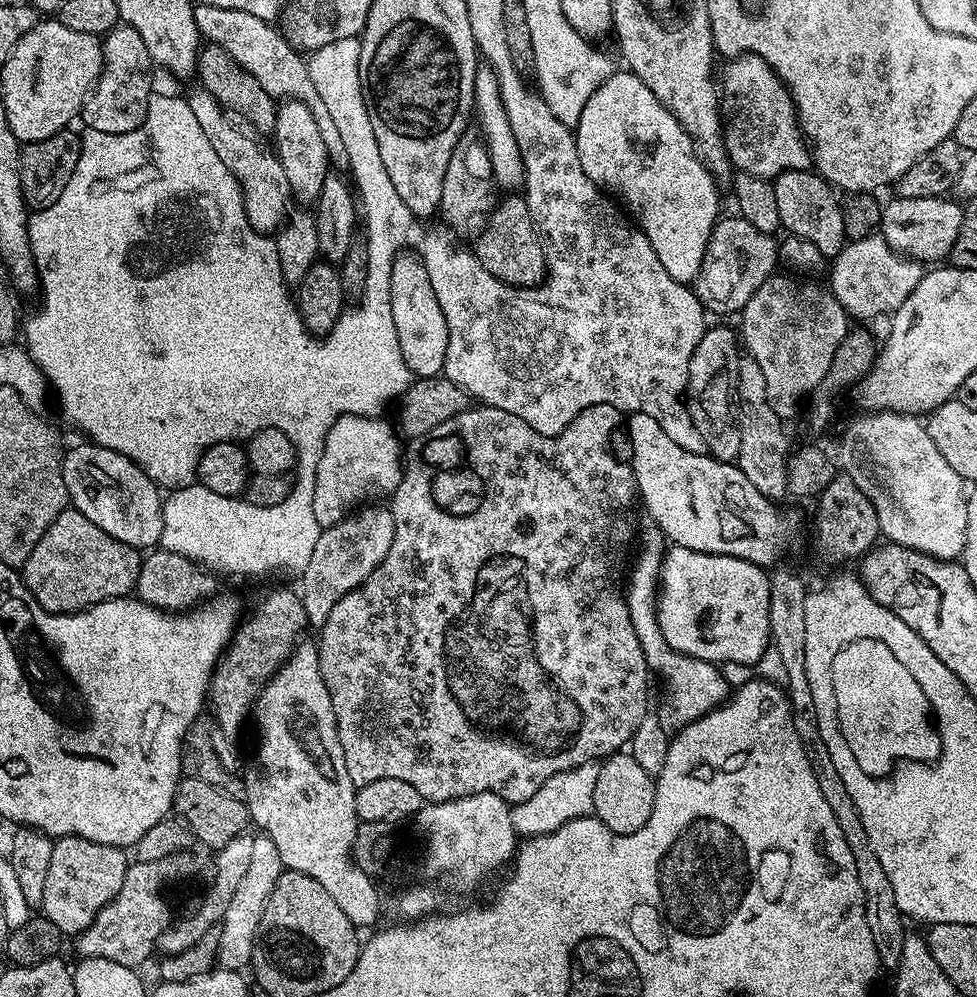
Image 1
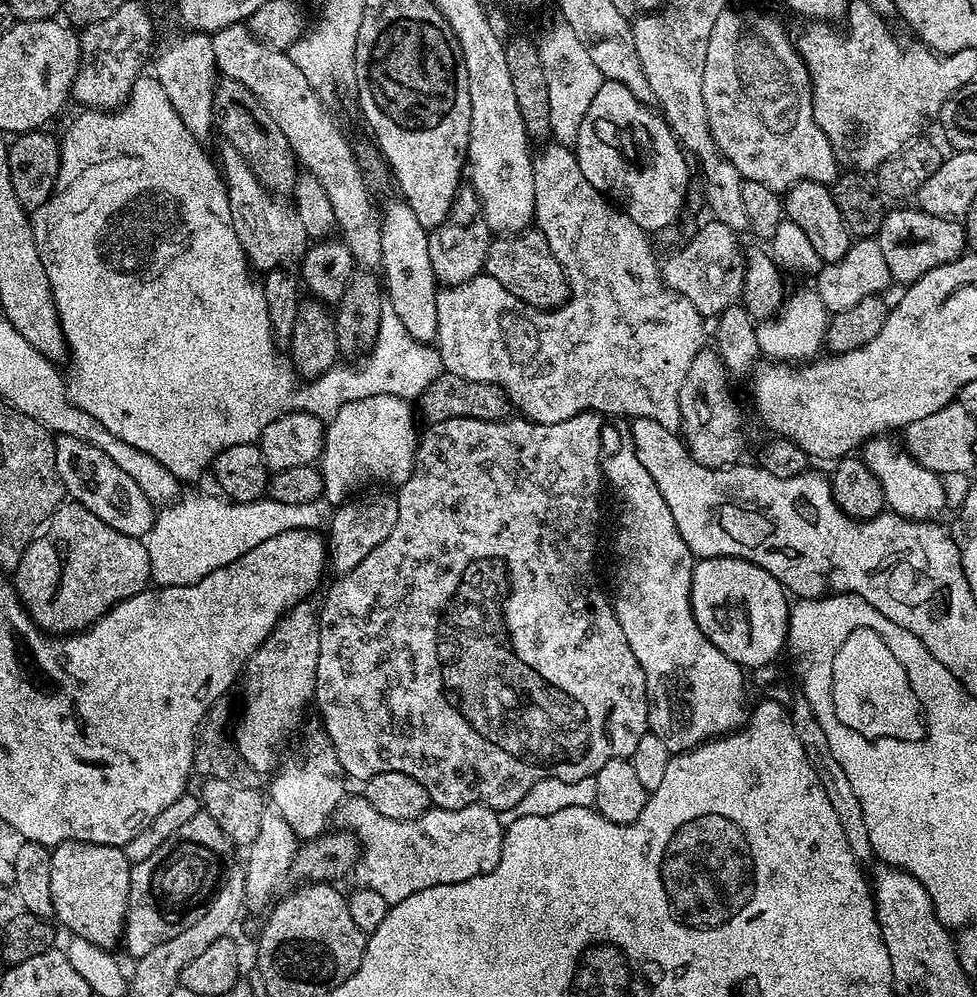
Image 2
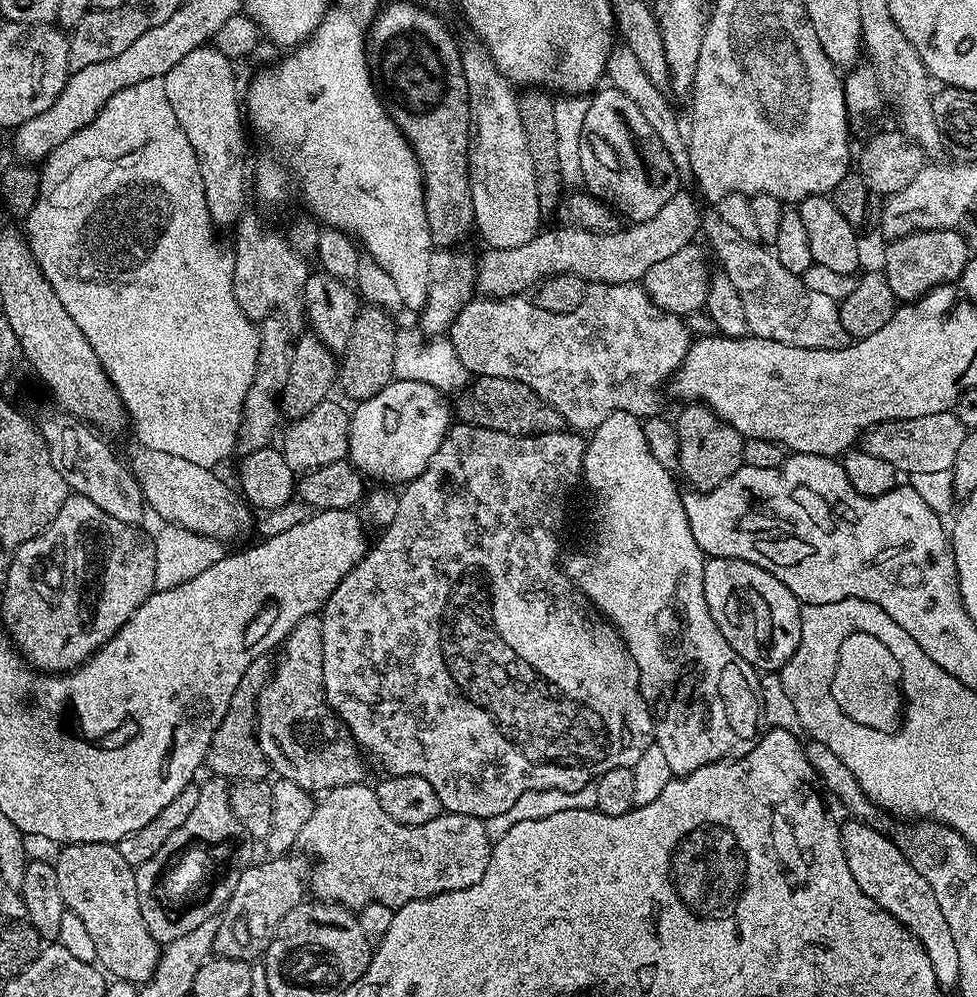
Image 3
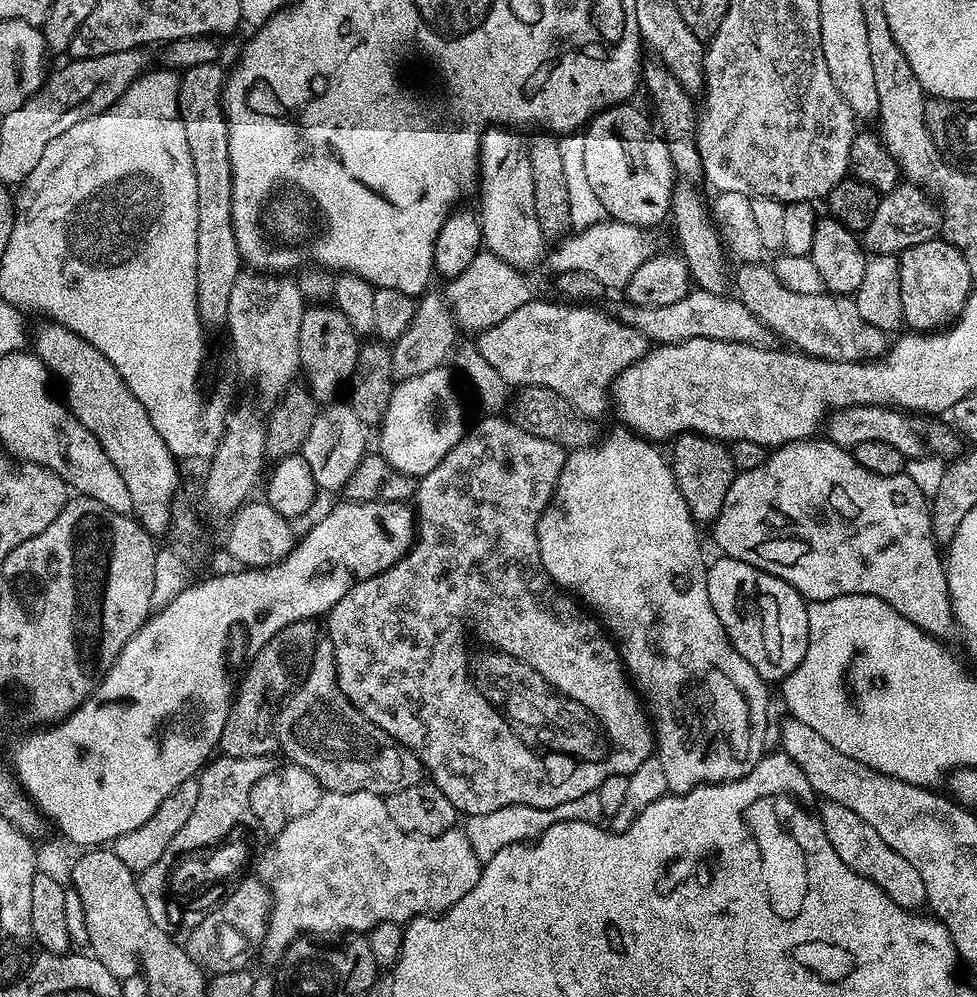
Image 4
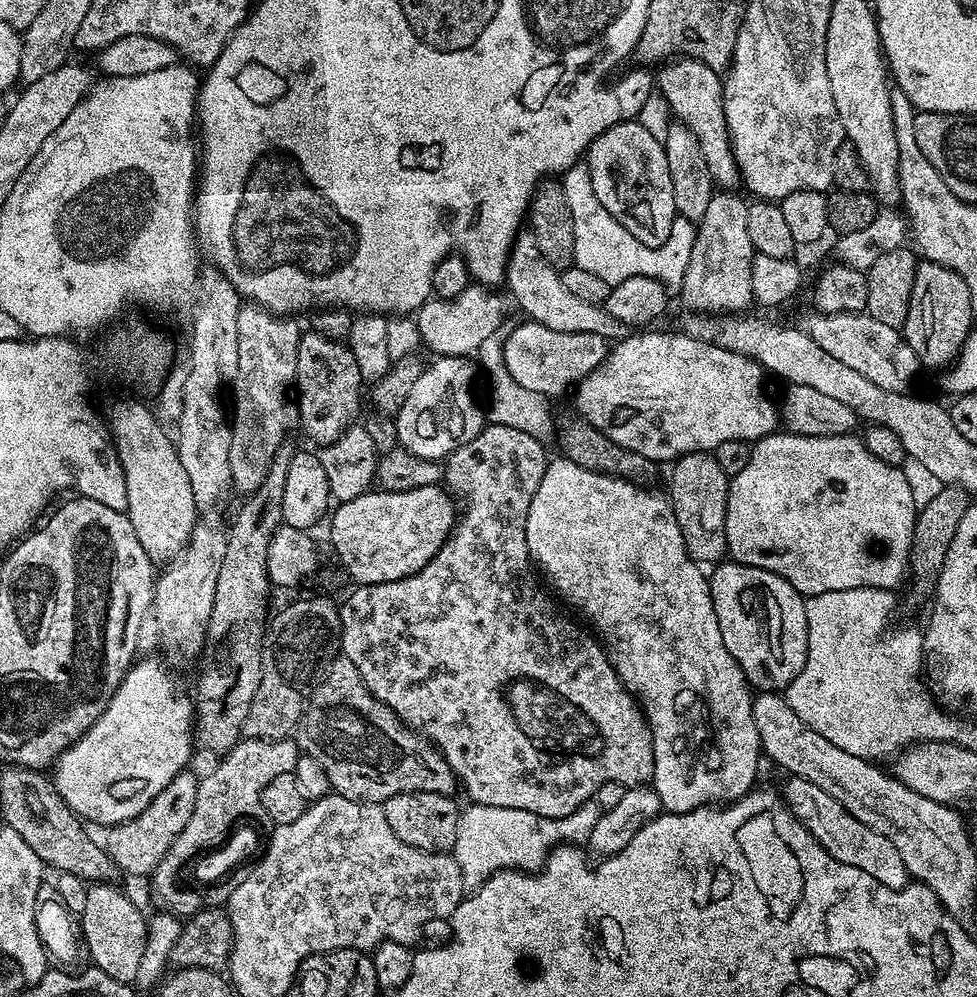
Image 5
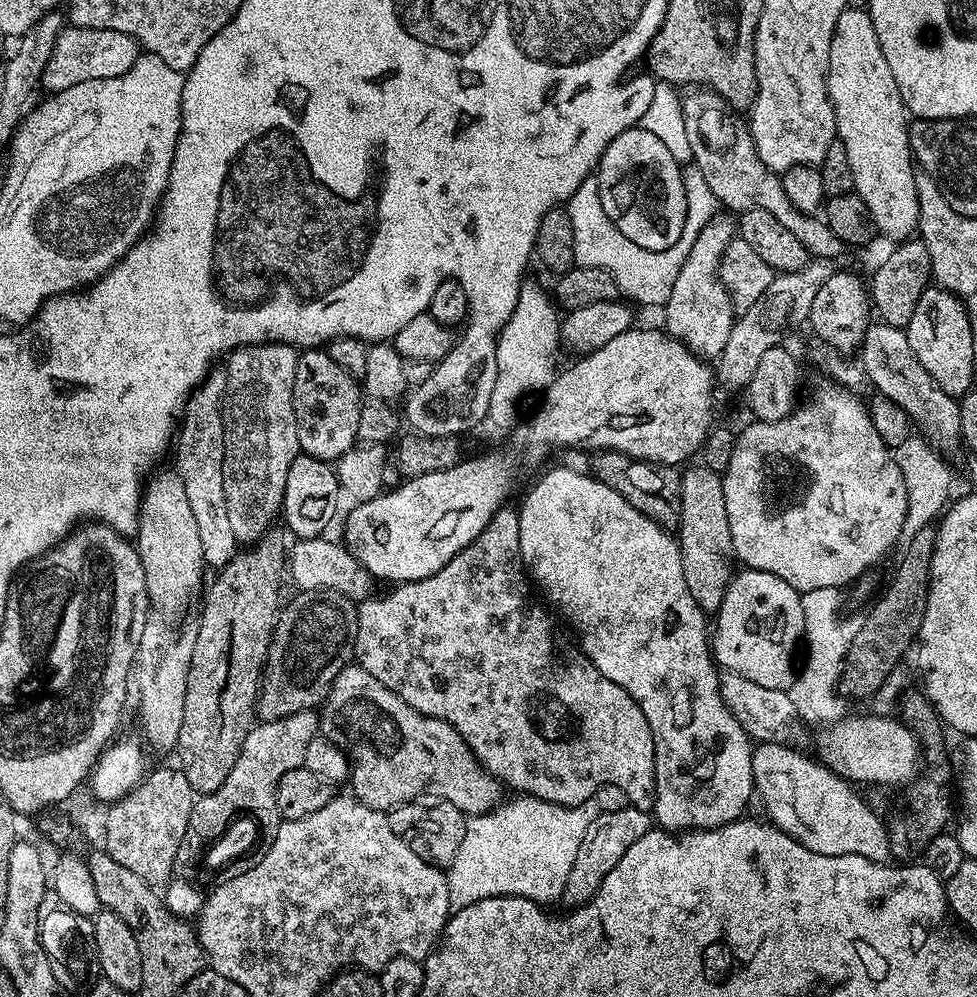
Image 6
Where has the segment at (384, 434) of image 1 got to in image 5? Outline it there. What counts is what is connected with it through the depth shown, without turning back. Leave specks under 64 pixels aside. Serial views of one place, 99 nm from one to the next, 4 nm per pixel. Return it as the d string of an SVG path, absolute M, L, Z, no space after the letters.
M442 356L433 361L432 365L429 363L425 367L418 382L414 382L414 387L411 388L410 395L406 397L402 410L398 410L394 419L396 433L400 439L399 447L405 448L407 452L423 460L443 461L454 450L458 450L458 446L470 442L470 438L474 438L482 431L486 423L486 412L482 407L481 397L477 395L472 400L472 408L460 408L456 416L452 416L452 412L444 416L444 400L456 400L456 384L478 384L478 364L475 359L466 356Z

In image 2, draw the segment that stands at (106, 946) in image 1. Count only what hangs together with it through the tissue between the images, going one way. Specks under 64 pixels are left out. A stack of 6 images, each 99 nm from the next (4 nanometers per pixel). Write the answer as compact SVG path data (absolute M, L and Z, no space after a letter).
M201 810L198 814L194 814L194 818L190 818L190 822L186 822L186 826L178 829L178 834L174 834L166 842L162 842L162 846L158 846L158 850L154 850L154 854L150 854L150 858L146 858L146 862L138 862L132 866L130 874L130 894L128 895L128 919L124 926L124 935L122 937L122 948L132 955L132 958L139 958L150 954L150 950L154 950L154 946L162 946L162 942L166 942L175 934L173 927L169 925L165 919L161 919L161 914L156 913L155 903L153 903L153 895L150 894L148 880L151 879L152 869L160 860L167 856L173 848L176 848L182 838L192 838L192 840L200 840L206 846L221 850L233 850L234 845L228 838L222 838L223 832L216 830L218 826L214 826L214 822L210 822L210 814Z

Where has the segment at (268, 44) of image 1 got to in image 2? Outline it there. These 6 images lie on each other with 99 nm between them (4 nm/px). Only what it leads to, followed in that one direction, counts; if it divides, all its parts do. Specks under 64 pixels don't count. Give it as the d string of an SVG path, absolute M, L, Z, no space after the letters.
M244 24L226 26L222 30L211 33L211 37L219 75L234 82L242 82L242 86L246 86L246 90L250 90L250 94L254 94L254 98L262 102L266 114L270 114L270 118L278 122L282 134L286 134L290 146L296 151L297 161L322 182L322 186L326 189L326 198L330 198L330 206L334 209L339 239L343 240L350 250L353 261L364 270L379 269L382 265L382 226L380 225L382 216L378 208L372 205L372 196L368 193L368 184L364 181L364 172L356 161L355 152L328 113L327 106L320 101L321 93L313 88L306 74L298 70L298 66L287 51L262 43Z

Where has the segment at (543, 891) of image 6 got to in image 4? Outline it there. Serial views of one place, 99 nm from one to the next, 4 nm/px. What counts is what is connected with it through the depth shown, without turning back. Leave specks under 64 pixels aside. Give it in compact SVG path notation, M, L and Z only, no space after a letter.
M591 792L554 808L535 808L519 804L518 806L506 806L502 810L490 810L490 814L469 816L466 820L468 825L463 825L462 831L468 835L468 841L476 857L482 862L487 862L490 858L494 858L494 854L498 854L498 850L502 850L502 846L531 841L558 822L581 820L595 824L601 817L602 805L598 802L598 794Z

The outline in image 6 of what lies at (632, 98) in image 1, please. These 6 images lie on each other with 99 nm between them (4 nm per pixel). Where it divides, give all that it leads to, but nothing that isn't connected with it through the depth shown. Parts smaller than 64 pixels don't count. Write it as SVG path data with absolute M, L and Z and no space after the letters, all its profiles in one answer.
M634 127L618 134L614 142L606 146L594 173L598 178L598 190L602 198L602 210L626 234L651 252L661 252L682 234L688 209L686 179L680 173L682 164L666 150L666 145L655 134L642 127Z

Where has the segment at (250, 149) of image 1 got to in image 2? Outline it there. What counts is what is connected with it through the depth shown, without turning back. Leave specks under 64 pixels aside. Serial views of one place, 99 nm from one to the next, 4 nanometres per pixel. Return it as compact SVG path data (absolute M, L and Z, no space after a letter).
M224 142L221 145L219 159L222 161L224 185L228 188L232 225L244 253L248 255L249 265L257 273L267 274L283 269L291 260L299 261L310 247L310 237L306 230L302 230L302 221L298 218L295 207L268 192L266 186L258 182L246 158L242 158L242 154L238 154L232 144Z

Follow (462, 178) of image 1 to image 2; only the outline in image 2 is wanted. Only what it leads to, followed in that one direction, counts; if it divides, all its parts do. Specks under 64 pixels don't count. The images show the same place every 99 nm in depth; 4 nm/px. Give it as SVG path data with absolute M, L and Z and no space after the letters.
M462 186L456 192L454 206L446 216L446 222L442 222L442 226L428 232L430 266L434 266L437 281L441 285L453 288L481 275L493 239L494 233L486 222L486 214L482 210L482 202L478 194L470 186Z

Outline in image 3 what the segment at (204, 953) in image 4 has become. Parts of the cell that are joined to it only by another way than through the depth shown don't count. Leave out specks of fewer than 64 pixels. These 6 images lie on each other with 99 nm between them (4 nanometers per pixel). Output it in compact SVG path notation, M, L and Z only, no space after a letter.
M289 855L287 858L268 858L272 860L264 860L261 864L249 863L248 867L244 869L242 878L238 878L238 886L218 918L220 925L213 944L215 955L249 962L259 961L263 957L282 918L286 918L286 914L290 914L290 910L294 910L294 906L305 903L304 888L306 892L306 885L310 880L310 860L307 855L299 855Z

